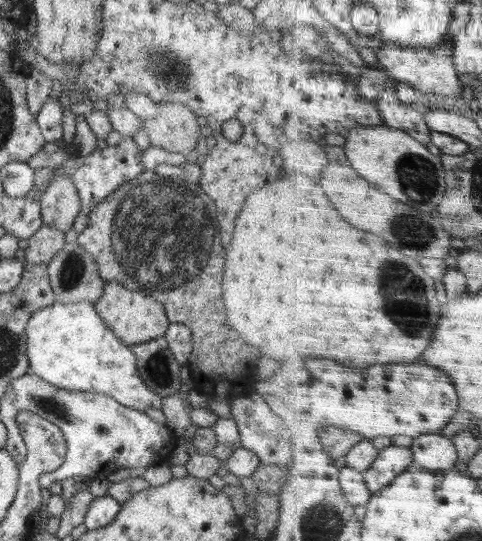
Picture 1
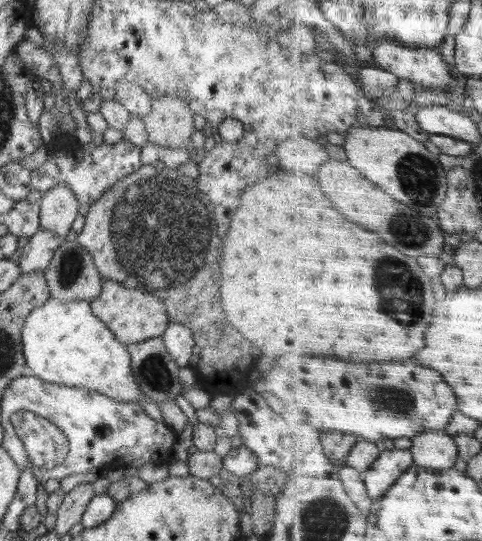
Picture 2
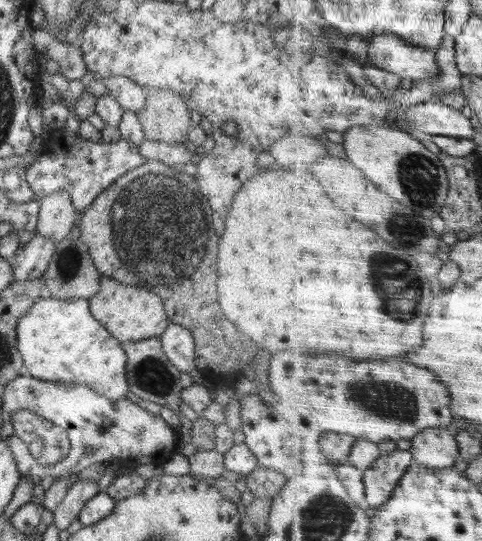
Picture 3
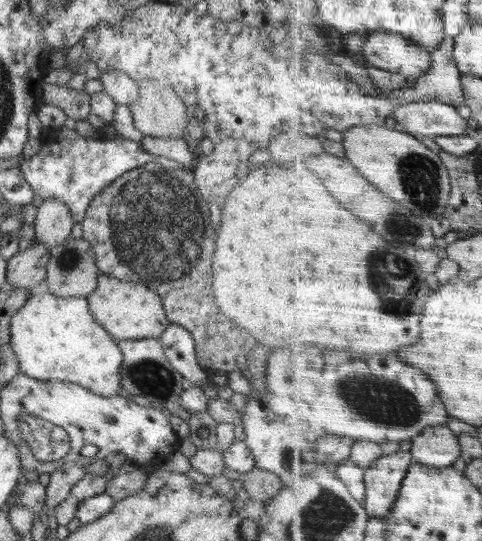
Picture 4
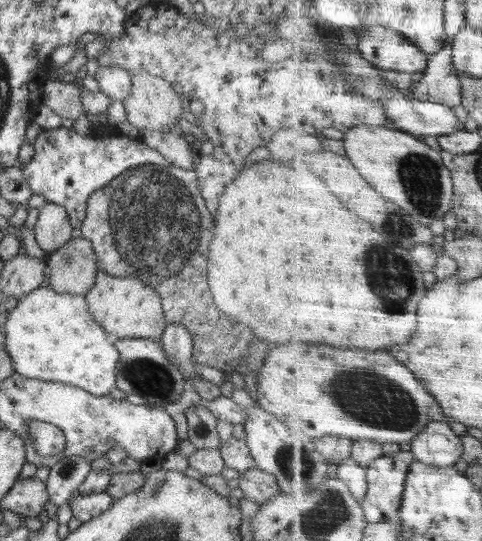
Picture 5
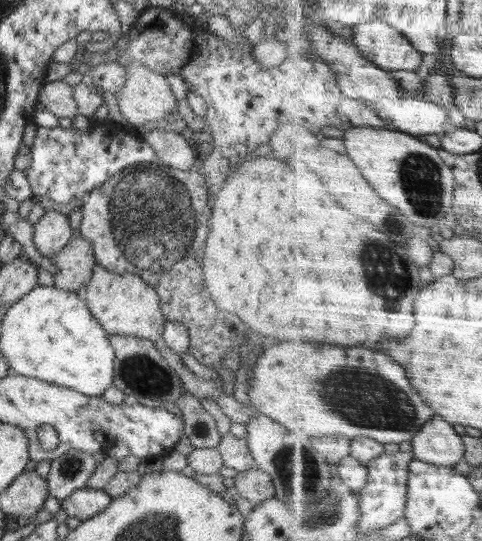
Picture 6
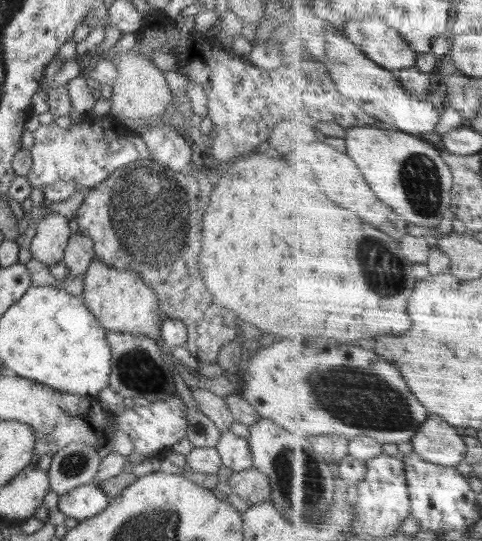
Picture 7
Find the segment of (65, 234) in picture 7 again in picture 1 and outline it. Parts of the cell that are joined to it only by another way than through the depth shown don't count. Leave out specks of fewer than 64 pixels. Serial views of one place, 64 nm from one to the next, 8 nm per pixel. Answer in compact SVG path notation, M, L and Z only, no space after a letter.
M56 175L40 197L41 217L44 225L58 227L65 233L73 228L81 209L78 189L68 175Z

